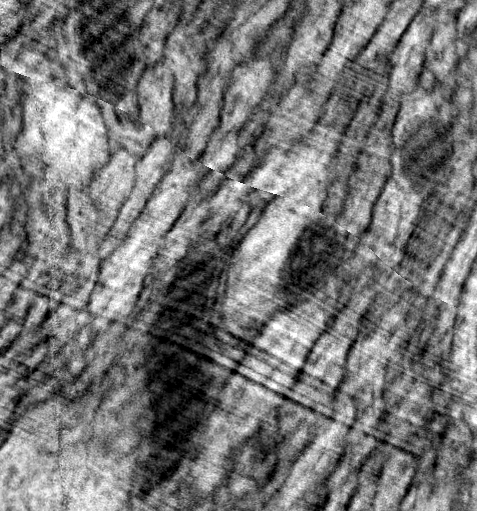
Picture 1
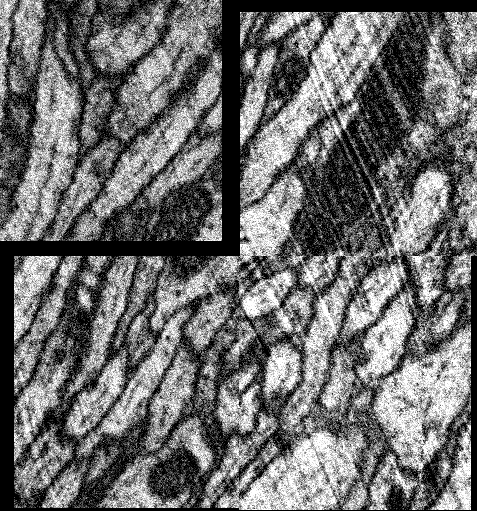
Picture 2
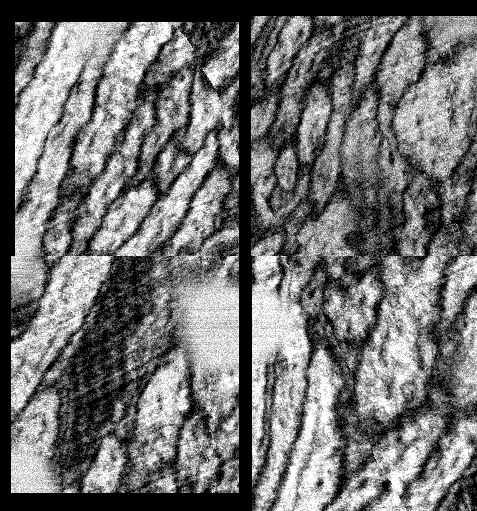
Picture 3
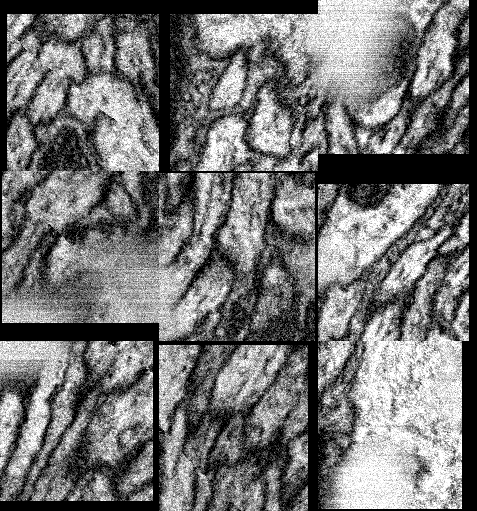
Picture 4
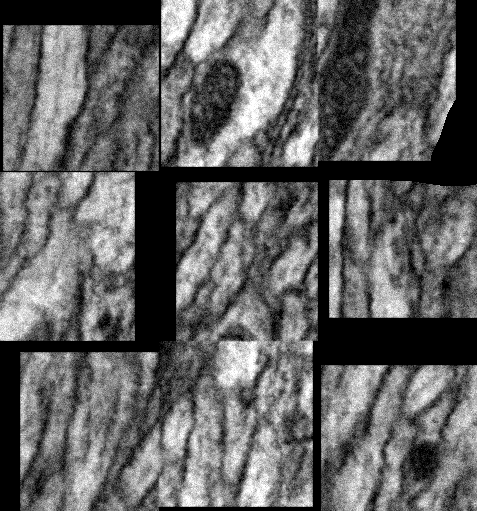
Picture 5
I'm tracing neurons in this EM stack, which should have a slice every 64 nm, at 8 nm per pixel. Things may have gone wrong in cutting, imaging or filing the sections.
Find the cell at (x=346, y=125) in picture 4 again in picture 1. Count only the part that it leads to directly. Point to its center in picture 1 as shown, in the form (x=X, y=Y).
(x=438, y=59)

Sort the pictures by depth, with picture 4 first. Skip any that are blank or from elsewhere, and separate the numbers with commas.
4, 1, 3, 2, 5

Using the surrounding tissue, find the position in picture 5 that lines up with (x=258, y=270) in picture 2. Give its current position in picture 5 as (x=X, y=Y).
(x=286, y=130)

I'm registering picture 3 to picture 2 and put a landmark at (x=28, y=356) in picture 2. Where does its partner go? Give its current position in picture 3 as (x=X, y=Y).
(x=49, y=177)

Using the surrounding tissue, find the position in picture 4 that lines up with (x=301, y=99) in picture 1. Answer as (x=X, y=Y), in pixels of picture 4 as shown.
(x=344, y=306)

